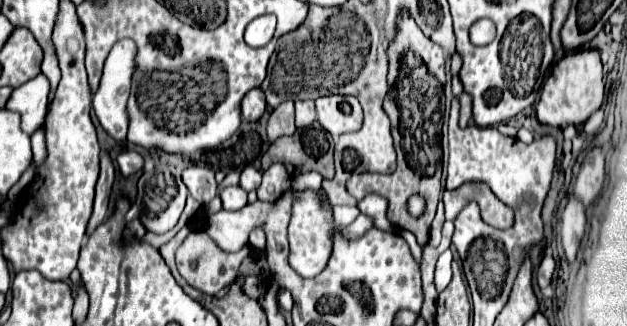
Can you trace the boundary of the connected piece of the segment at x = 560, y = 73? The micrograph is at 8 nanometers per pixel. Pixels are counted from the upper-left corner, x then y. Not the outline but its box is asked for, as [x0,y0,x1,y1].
[537,49,603,129]

